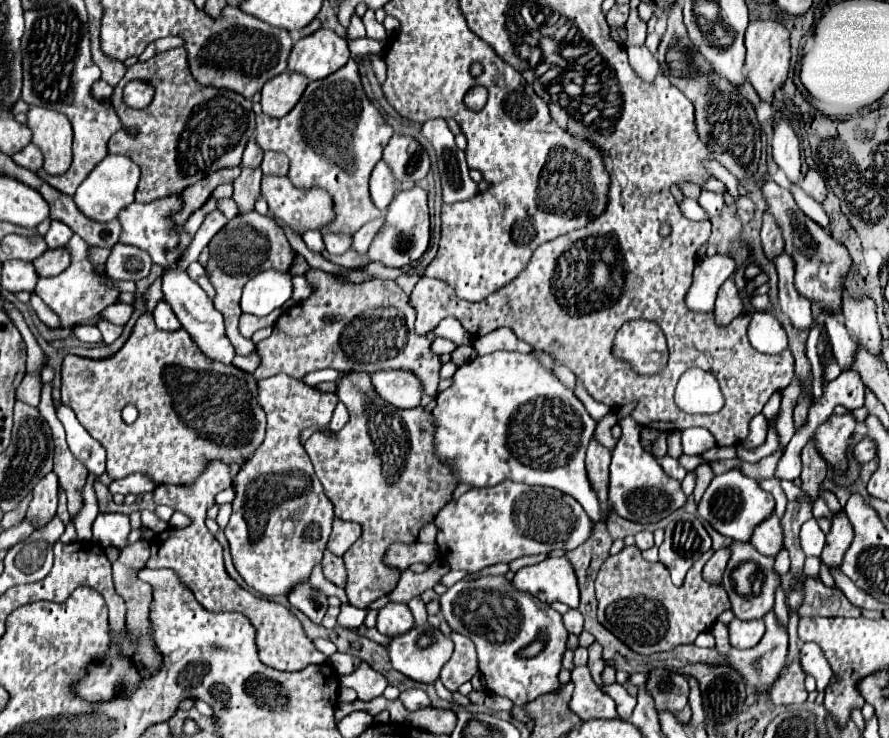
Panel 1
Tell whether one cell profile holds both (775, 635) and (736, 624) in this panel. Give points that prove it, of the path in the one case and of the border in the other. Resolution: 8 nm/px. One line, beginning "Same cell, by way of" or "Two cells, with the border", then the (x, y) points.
Two cells, with the border (728, 626), (728, 638), (731, 645), (737, 649), (745, 650), (756, 647), (763, 638), (766, 631), (766, 625), (763, 620)

